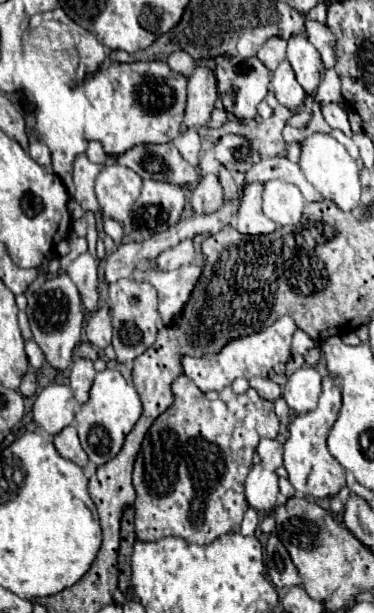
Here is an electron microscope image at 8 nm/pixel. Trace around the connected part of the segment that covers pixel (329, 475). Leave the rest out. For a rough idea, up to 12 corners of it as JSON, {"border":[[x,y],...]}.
{"border":[[338,388],[288,428],[284,466],[304,496],[330,498],[346,470],[326,448]]}

